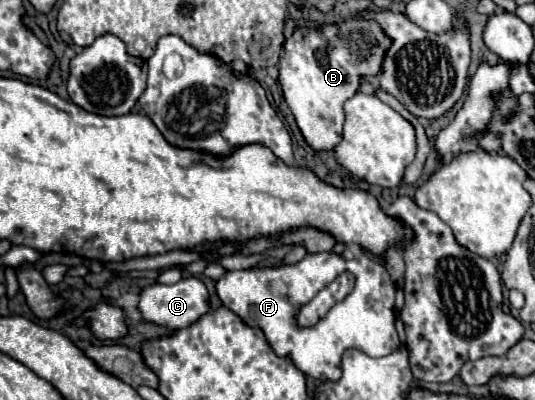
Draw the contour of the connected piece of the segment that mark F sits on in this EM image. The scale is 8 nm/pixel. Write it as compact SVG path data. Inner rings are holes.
M318 253L318 255L306 255L302 261L294 263L294 265L284 265L284 267L270 267L270 269L244 269L244 271L228 271L216 285L218 297L222 299L222 303L236 313L238 317L242 317L242 321L246 321L246 325L250 327L258 327L262 329L268 345L276 351L278 357L286 357L290 359L290 363L294 367L298 367L304 375L310 375L318 381L338 381L342 375L342 353L346 349L358 349L370 357L386 357L390 353L394 353L400 345L398 341L398 333L396 333L396 325L394 325L394 295L396 295L396 287L390 281L388 271L384 269L384 263L378 259L368 257L366 253L360 255L360 259L352 259L346 261L340 255L334 253ZM350 271L356 277L356 285L354 291L344 297L342 301L338 301L332 311L328 311L326 317L322 317L314 327L298 327L296 323L296 315L300 311L302 305L306 305L308 301L314 299L314 295L318 291L322 291L326 285L330 285L340 273Z

